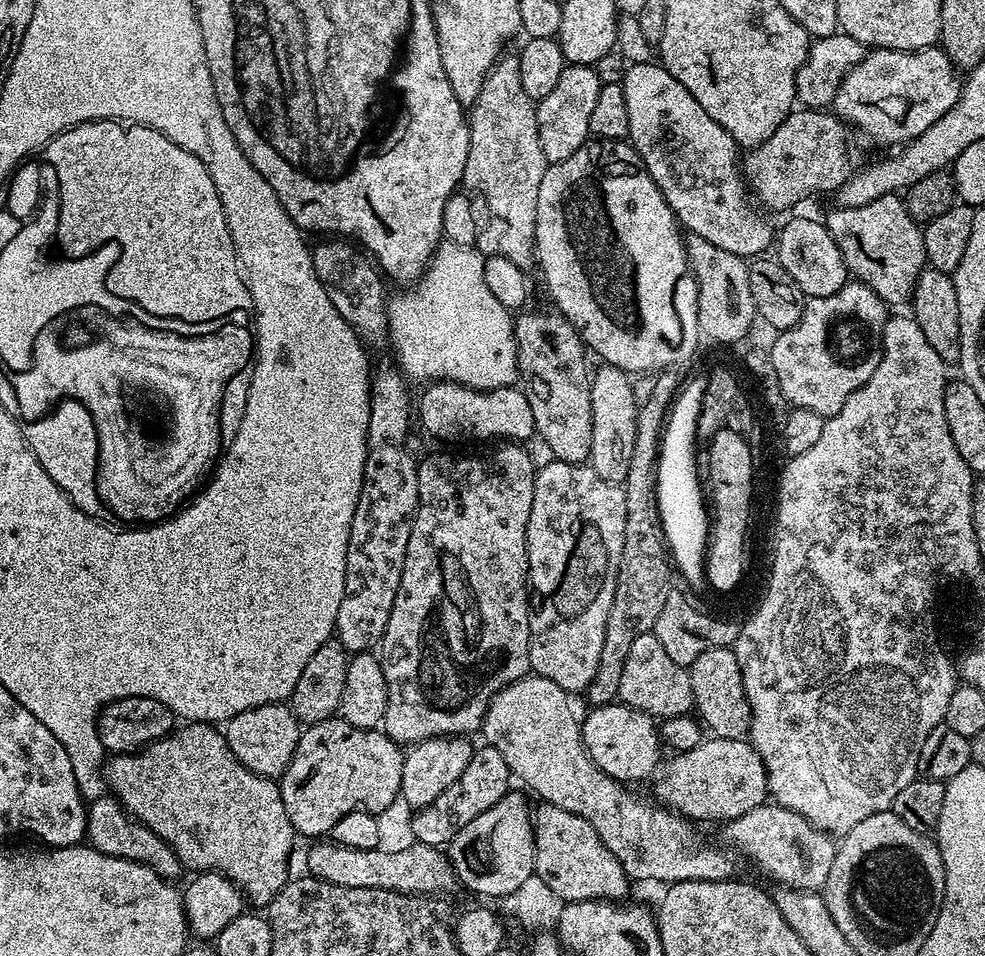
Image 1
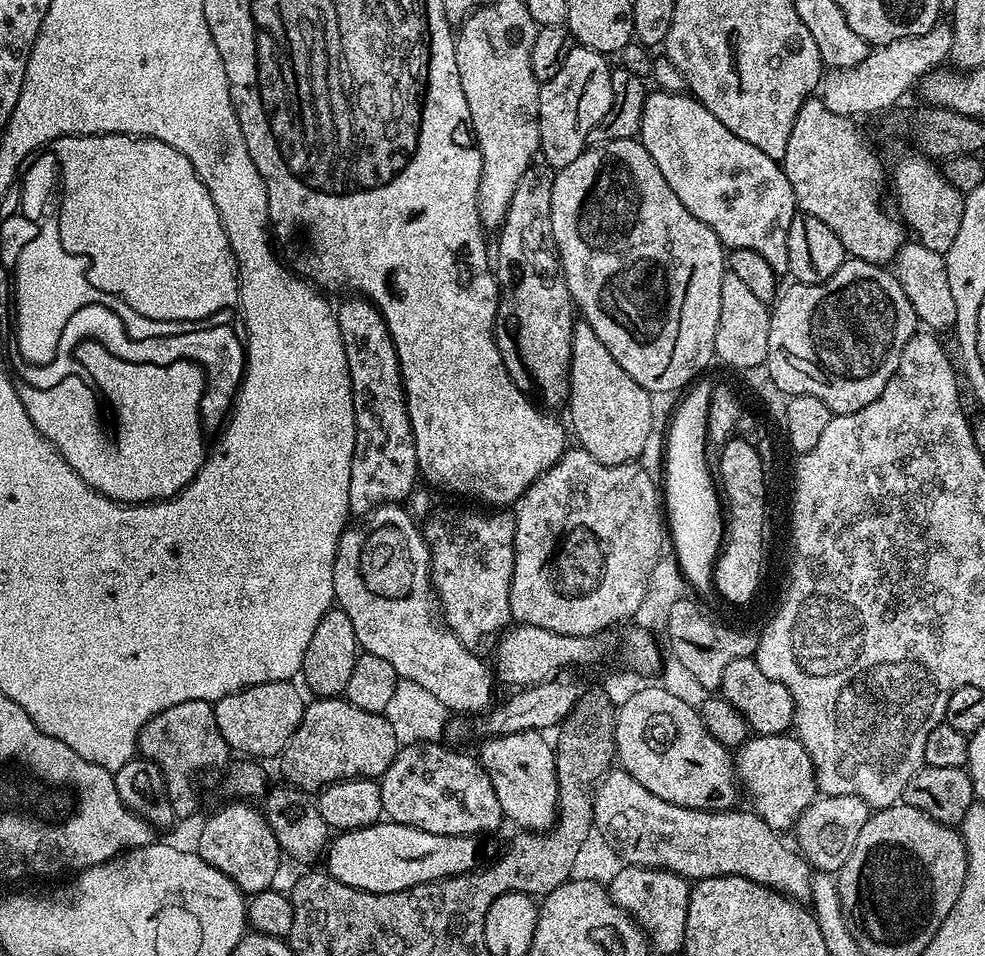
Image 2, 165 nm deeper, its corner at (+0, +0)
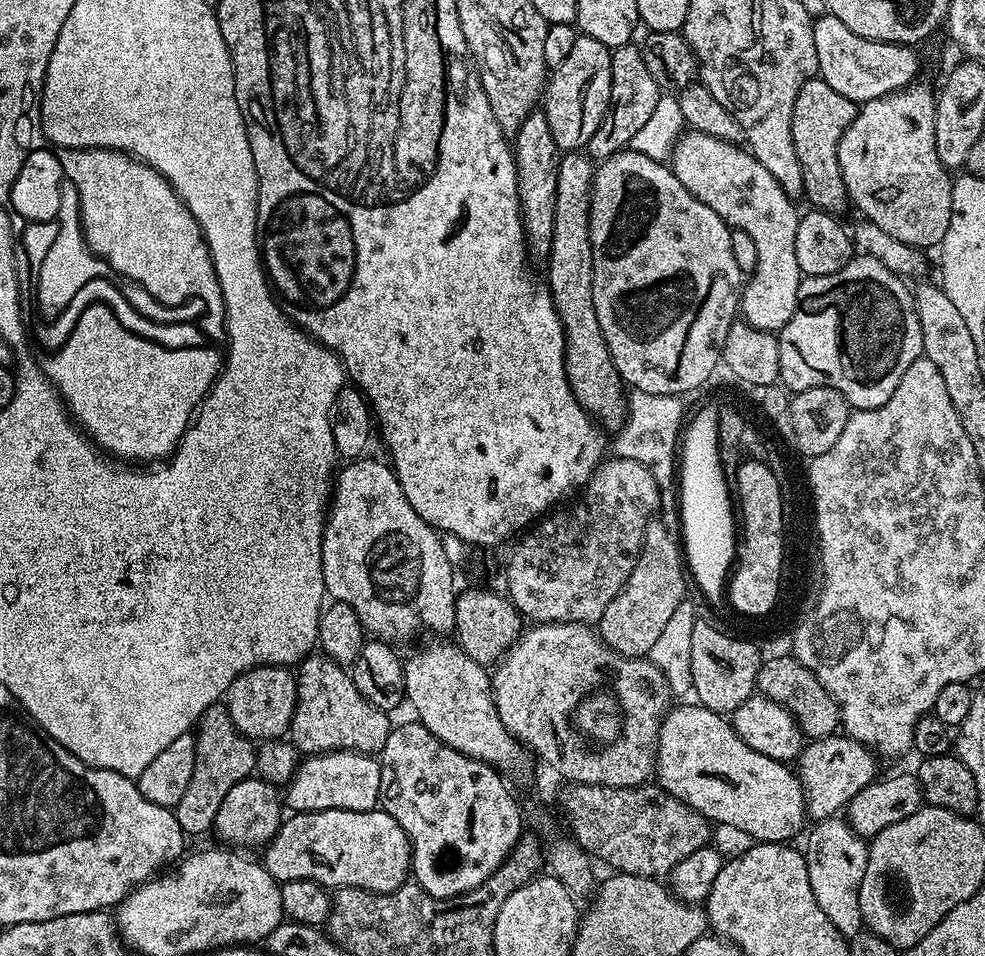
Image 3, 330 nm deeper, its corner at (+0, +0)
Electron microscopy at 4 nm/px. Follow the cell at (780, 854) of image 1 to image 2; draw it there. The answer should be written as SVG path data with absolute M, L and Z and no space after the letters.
M821 795L801 814L795 825L794 832L800 835L800 855L816 872L839 872L846 858L850 858L854 842L858 842L858 834L862 831L862 826L866 826L869 815L869 806L861 796Z

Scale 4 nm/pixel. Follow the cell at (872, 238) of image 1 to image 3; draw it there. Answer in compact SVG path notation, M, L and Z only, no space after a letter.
M819 78L808 80L794 102L794 150L798 154L798 162L802 162L804 196L812 203L809 205L813 209L840 214L844 207L849 207L848 192L844 189L842 170L838 166L838 142L850 122L854 122L857 111L857 101L846 98L846 94L838 94L838 90L833 90Z

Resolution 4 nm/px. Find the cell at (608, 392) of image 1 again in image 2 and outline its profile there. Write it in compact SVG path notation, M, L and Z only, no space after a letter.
M583 318L572 325L570 362L566 409L572 419L572 428L580 439L577 440L579 447L606 466L639 461L652 436L653 393L638 386L638 382L614 362L614 354L606 350L606 345Z

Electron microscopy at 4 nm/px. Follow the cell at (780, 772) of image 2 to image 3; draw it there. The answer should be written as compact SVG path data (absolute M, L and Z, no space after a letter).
M843 734L805 743L798 757L798 775L804 788L807 815L813 821L825 820L847 809L854 796L877 779L876 763L878 757L873 749Z

